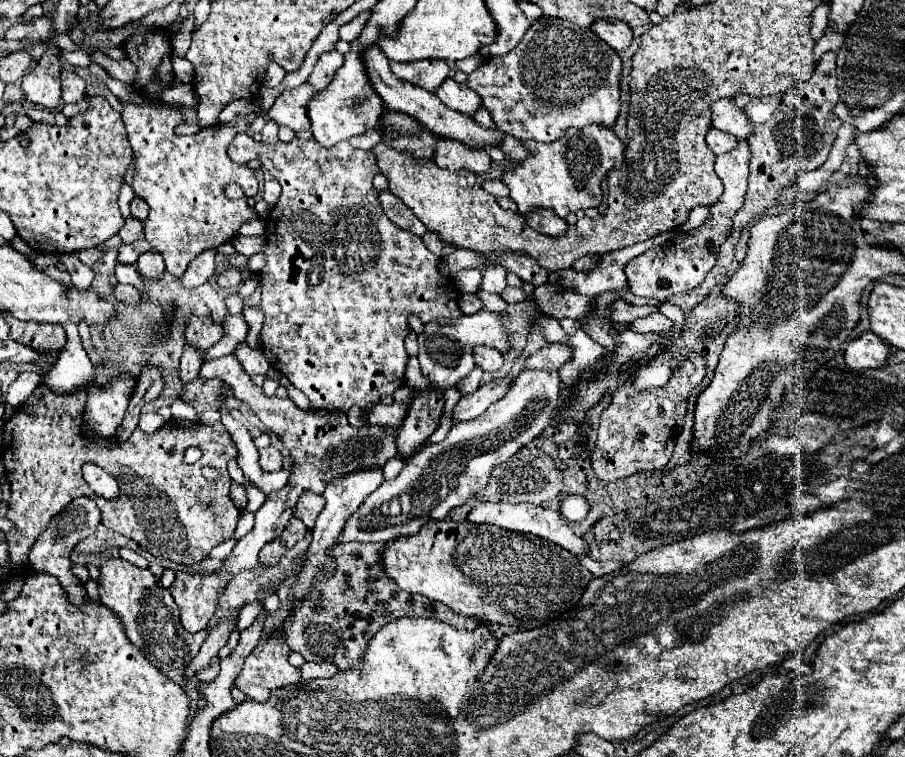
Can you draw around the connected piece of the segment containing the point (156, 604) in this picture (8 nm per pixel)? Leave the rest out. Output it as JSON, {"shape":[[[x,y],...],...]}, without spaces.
{"shape":[[[111,557],[105,563],[101,563],[99,571],[101,603],[121,617],[129,641],[137,645],[143,651],[143,655],[163,673],[171,669],[183,669],[197,655],[209,631],[203,629],[201,639],[195,639],[195,635],[187,633],[183,625],[179,625],[181,621],[177,613],[177,603],[173,601],[169,589],[161,587],[159,579],[155,579],[155,575],[149,569],[131,565],[121,557]]]}

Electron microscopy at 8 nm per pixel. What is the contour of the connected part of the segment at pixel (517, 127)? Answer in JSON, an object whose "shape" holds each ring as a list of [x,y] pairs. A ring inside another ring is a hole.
{"shape":[[[539,17],[511,53],[485,59],[469,75],[467,87],[481,95],[499,131],[521,141],[555,141],[569,127],[581,129],[589,123],[613,127],[621,107],[619,75],[619,55],[591,29]]]}

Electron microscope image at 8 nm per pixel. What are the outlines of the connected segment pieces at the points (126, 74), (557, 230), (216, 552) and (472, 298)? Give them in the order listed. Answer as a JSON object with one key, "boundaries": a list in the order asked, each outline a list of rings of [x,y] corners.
{"boundaries":[[[[97,51],[97,53],[91,53],[91,59],[93,63],[101,65],[113,79],[119,79],[123,83],[131,83],[135,79],[135,65],[127,59],[121,59],[121,61],[113,61],[111,57],[103,55],[103,51]]],[[[535,209],[531,217],[525,217],[527,225],[545,235],[563,235],[567,231],[567,223],[561,217],[555,217],[549,209]]],[[[229,539],[229,541],[221,543],[221,545],[217,545],[217,547],[209,553],[209,557],[211,557],[211,559],[225,559],[225,557],[231,553],[231,549],[233,549],[235,543],[237,543],[235,539]]],[[[461,293],[461,297],[459,297],[459,307],[461,307],[461,311],[463,311],[465,315],[471,315],[471,313],[477,313],[477,311],[483,307],[483,303],[479,301],[477,295]]]]}

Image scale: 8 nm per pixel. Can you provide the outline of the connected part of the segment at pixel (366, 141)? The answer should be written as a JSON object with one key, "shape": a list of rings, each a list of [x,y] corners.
{"shape":[[[373,129],[373,131],[367,131],[367,133],[359,135],[359,137],[351,137],[351,139],[349,139],[349,143],[351,143],[353,147],[363,149],[363,151],[373,149],[379,141],[381,141],[381,133],[379,133],[379,129]]]}

